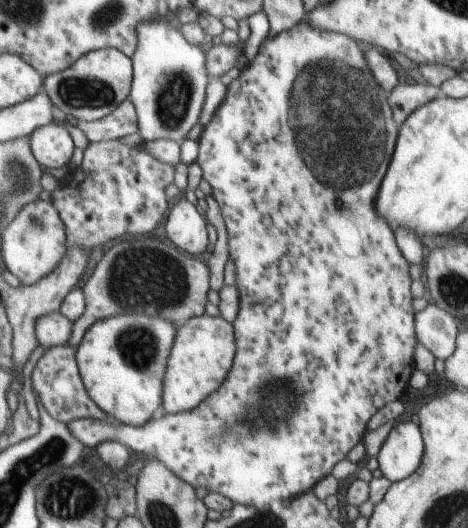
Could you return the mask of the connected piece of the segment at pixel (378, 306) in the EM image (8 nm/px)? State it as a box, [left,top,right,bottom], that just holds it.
[66,20,418,509]

